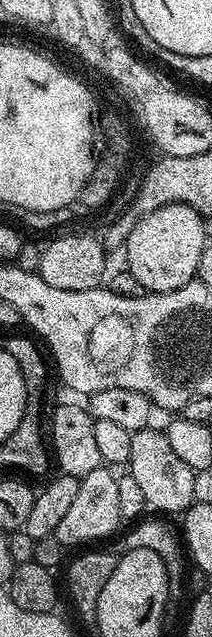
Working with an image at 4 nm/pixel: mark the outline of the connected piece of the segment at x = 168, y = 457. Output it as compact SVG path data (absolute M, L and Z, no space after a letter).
M146 428L134 430L131 436L131 456L127 463L127 472L135 476L145 497L146 507L150 511L162 510L165 514L177 514L189 509L193 505L193 493L195 492L195 471L183 460L179 460L178 454L171 448L164 429Z

